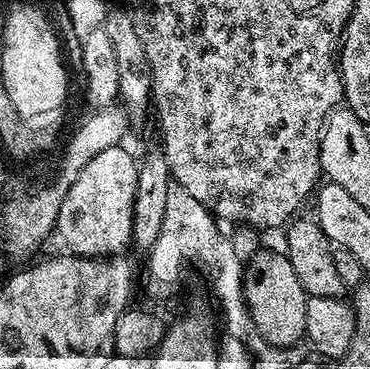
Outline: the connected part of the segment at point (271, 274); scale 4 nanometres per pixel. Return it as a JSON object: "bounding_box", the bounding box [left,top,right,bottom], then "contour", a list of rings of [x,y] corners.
{"bounding_box":[243,249,310,348],"contour":[[[261,249],[243,268],[244,300],[257,333],[272,347],[295,348],[296,342],[305,338],[306,305],[310,297],[302,289],[302,281],[294,274],[294,265],[290,265],[287,254],[283,250]]]}

